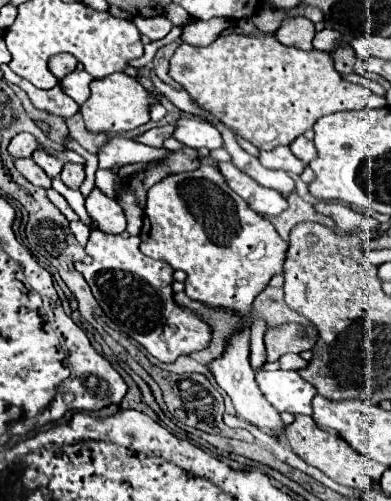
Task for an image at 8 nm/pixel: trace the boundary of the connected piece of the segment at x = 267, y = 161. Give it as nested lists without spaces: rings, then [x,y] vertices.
[[[287,146],[275,148],[273,152],[261,152],[259,162],[265,168],[275,168],[275,170],[285,170],[289,174],[301,174],[309,164],[299,160]]]

